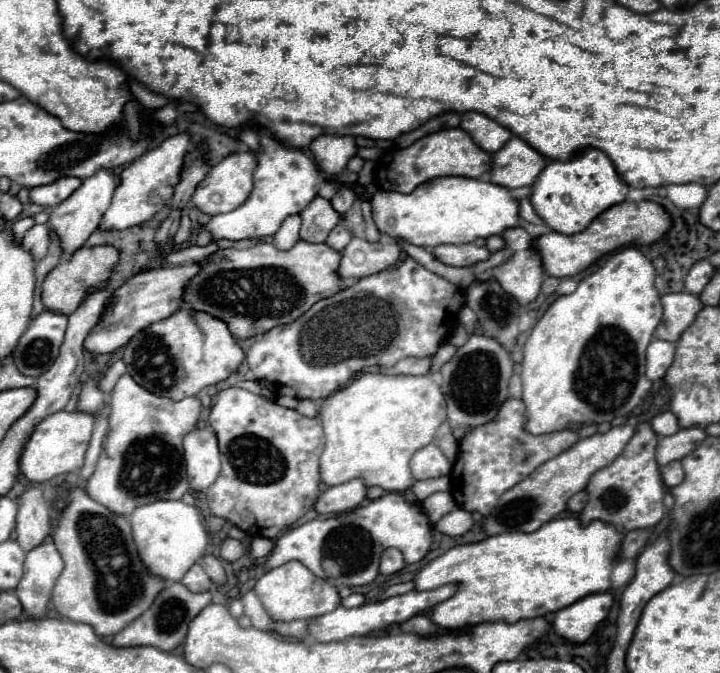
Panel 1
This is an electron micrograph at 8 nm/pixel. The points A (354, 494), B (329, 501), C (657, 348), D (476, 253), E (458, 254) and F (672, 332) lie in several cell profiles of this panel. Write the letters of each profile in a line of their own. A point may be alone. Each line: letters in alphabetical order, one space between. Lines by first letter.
A B
C
D E
F

